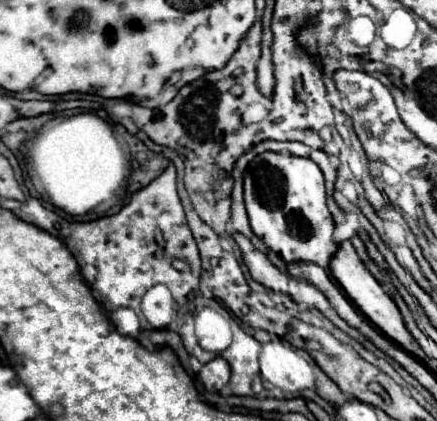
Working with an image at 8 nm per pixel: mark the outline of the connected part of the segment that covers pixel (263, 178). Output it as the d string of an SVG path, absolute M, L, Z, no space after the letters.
M262 153L250 165L244 179L244 201L250 227L270 251L286 263L316 263L330 273L330 261L338 251L334 241L334 217L326 205L326 187L320 167L312 159Z

